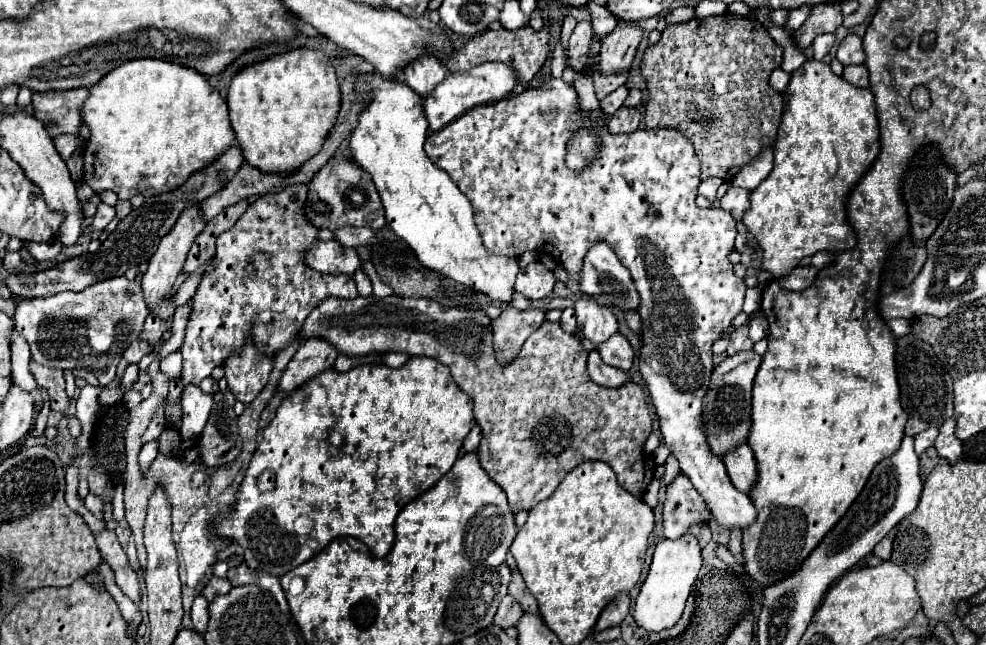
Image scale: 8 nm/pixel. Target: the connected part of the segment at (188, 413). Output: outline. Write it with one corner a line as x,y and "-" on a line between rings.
184,386
182,392
182,423
180,435
184,440
198,436
212,410
212,396
206,396
198,386

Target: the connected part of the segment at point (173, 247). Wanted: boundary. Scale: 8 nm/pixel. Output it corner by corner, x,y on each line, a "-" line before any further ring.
198,204
190,206
182,212
182,216
178,218
178,222
174,224
174,228
160,240
158,250
154,252
152,260
148,262
148,270
142,276
142,290
144,290
144,302
148,302
148,310
152,310
152,306
160,306
160,302
164,302
164,298
168,298
172,294
174,282
178,278
178,274
182,272
186,254
194,242
194,238
202,232
202,228
206,226
206,222
202,220
202,216
198,214

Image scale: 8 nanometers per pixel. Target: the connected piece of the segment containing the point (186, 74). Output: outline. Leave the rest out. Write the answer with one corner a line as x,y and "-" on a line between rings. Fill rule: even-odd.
152,58
126,62
118,66
118,70
106,74
96,86
90,88
82,116
84,124
88,124
92,132
84,148
84,182
96,192
114,190
120,200
130,200
136,194
150,198
176,190
192,172
206,168
236,140
228,120
226,102
208,84
204,74
188,66
176,66
174,62
160,62

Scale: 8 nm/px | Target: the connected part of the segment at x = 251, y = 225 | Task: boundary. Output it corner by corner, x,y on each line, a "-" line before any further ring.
304,184
288,186
280,192
270,192
260,196
232,226
232,230
220,234
216,240
216,254
192,296
192,312
186,324
186,338
180,348
184,356
182,368
182,384
200,384
206,376
212,374
216,366
222,366
228,356
240,354
240,350
252,342
260,350
260,354
276,354
284,350
284,346
300,332
304,320
310,310
318,306
328,296
336,298
356,298
358,290
352,276
328,276
320,274
304,262
304,254
308,246
318,242
318,228
304,218
304,202
308,188

